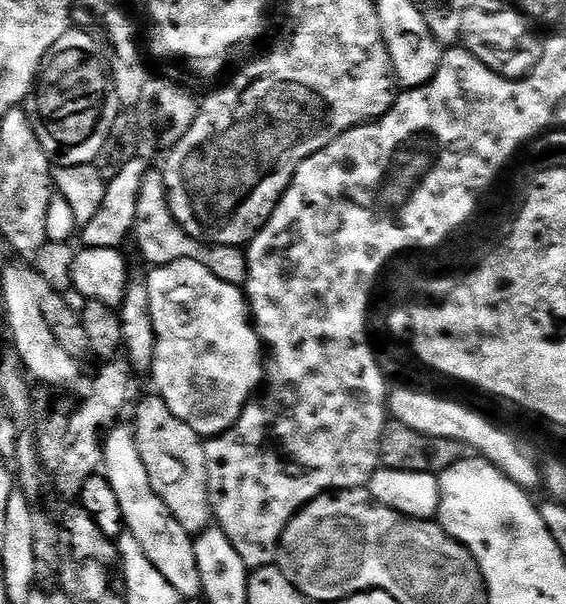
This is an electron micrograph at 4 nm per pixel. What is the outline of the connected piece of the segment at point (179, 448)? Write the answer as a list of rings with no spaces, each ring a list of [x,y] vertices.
[[[150,394],[149,397],[138,399],[135,404],[137,408],[137,424],[132,425],[133,436],[139,446],[139,458],[143,458],[143,466],[147,466],[147,478],[151,478],[151,486],[159,498],[171,510],[175,522],[183,526],[190,534],[200,534],[210,527],[214,519],[213,507],[209,501],[209,483],[207,482],[207,454],[205,453],[205,440],[187,422],[175,418],[171,410],[167,410],[167,402],[163,402],[160,396]]]

